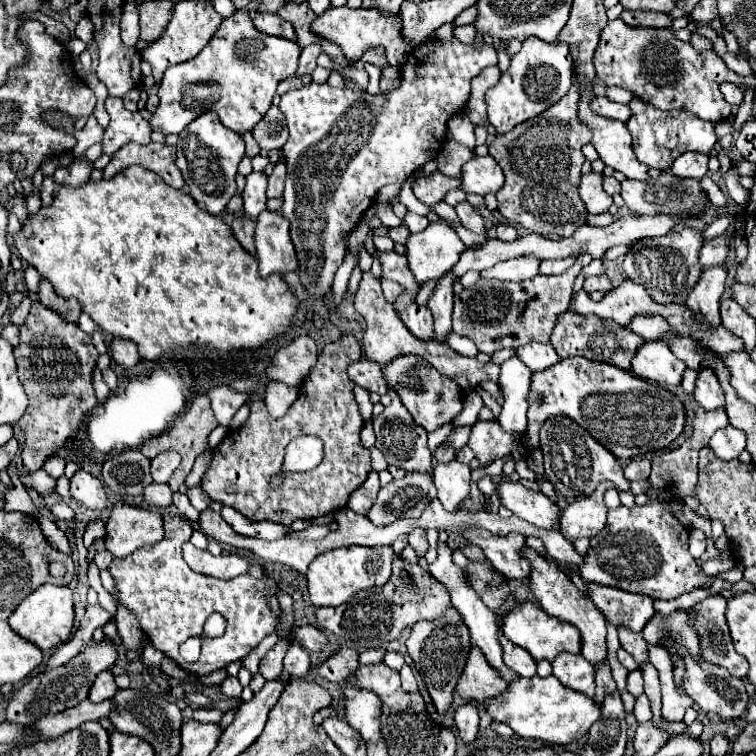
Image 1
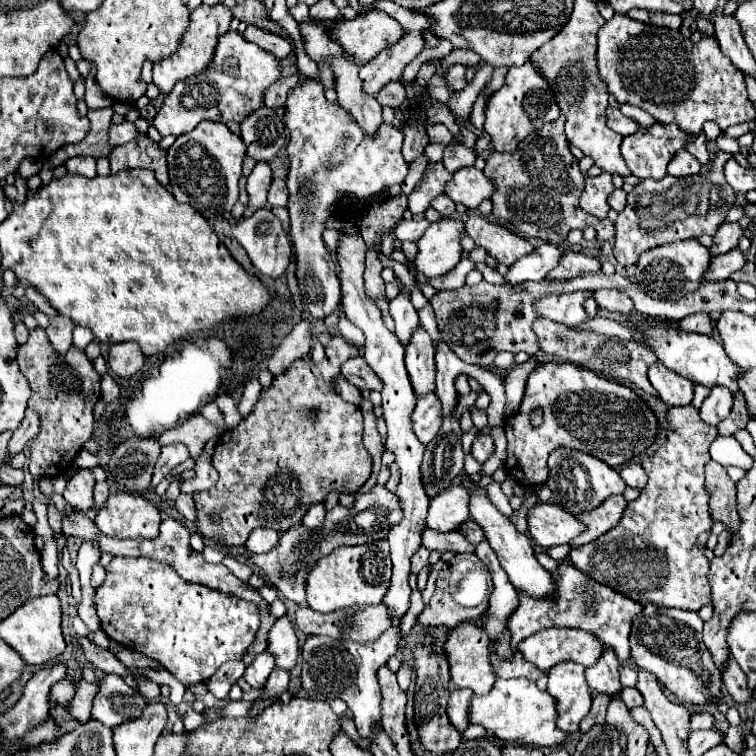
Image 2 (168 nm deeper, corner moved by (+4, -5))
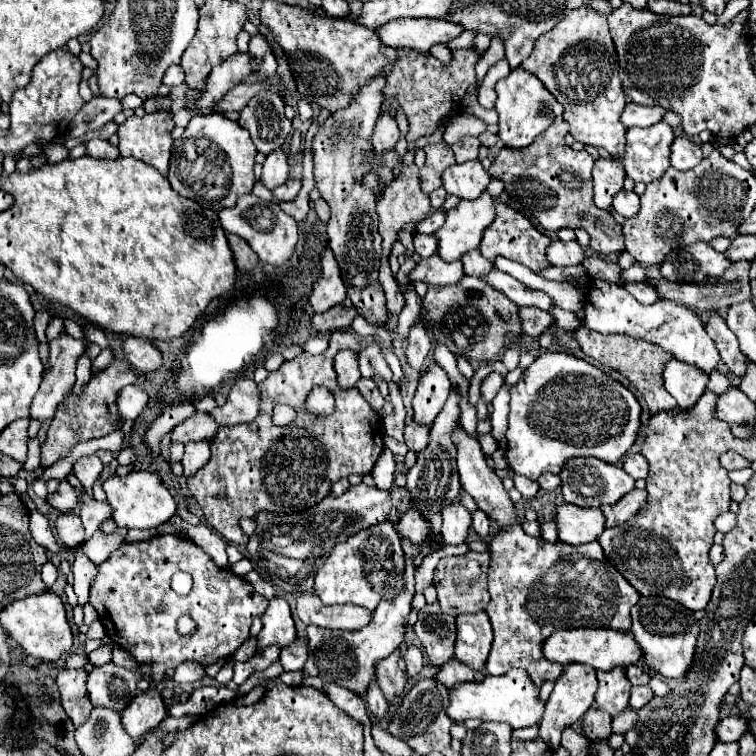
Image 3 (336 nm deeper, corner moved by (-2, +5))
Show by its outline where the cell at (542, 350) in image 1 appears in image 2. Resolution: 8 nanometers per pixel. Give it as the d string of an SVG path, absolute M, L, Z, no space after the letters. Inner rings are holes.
M531 358L525 364L515 366L507 376L505 376L505 392L507 392L507 404L505 404L505 416L511 416L513 412L519 410L523 394L525 394L525 380L527 376L537 368L537 360Z

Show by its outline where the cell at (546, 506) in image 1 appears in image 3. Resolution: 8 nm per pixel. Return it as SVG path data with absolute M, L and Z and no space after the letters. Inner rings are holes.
M563 504L557 508L555 518L559 540L567 544L587 544L595 542L605 530L605 516L599 508L575 508L573 504Z

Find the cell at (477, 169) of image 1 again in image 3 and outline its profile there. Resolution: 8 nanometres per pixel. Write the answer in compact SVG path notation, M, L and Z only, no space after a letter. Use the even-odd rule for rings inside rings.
M477 162L455 164L443 172L443 188L461 200L475 200L489 184L491 176Z

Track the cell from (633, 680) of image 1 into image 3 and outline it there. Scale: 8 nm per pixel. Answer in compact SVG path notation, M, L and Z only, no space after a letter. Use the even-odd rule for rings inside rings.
M635 686L633 692L631 692L631 702L629 702L629 706L635 708L635 710L639 710L639 708L643 708L651 698L653 698L653 692L651 692L649 686Z

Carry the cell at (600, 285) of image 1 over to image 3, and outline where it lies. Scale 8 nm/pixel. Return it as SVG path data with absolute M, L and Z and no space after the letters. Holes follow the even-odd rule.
M627 282L625 284L625 290L629 294L633 294L635 300L639 300L641 304L655 304L659 300L655 288L649 282L647 284L645 282Z

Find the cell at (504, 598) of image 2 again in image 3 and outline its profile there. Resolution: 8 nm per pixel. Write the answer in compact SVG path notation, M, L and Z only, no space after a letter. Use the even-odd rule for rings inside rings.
M475 510L475 512L471 512L471 516L473 516L473 528L475 528L475 532L477 532L481 538L489 538L491 526L489 526L487 514L483 514L481 510Z

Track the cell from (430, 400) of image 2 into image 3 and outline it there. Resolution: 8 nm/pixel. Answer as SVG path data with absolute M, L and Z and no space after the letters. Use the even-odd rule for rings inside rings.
M407 424L405 426L405 444L409 450L413 452L421 452L425 446L427 446L427 440L429 440L429 428L423 428L421 424Z

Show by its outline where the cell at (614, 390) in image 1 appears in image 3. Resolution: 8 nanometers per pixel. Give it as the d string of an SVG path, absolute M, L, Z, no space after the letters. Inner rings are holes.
M545 352L523 372L521 380L511 386L511 410L509 410L509 428L507 428L507 462L515 474L537 480L543 472L559 474L569 458L575 456L593 456L607 464L615 464L635 442L639 432L639 414L641 406L637 398L609 374L597 366L563 354L563 352Z

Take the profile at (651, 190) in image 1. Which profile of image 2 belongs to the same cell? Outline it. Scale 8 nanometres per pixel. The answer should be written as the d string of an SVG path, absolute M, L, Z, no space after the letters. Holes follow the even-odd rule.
M719 152L713 160L713 170L689 178L665 176L661 180L641 180L629 194L627 206L619 212L615 222L613 254L621 266L637 262L639 254L653 246L677 242L685 238L699 238L701 234L713 236L725 220L725 214L735 202L733 188L723 178L723 164L731 158L727 152Z

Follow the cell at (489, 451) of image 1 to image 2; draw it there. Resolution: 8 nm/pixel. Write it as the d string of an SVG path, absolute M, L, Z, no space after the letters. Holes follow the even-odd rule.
M477 434L475 440L473 440L473 446L471 446L471 456L483 464L489 460L489 456L495 452L495 444L493 444L493 438L489 434Z

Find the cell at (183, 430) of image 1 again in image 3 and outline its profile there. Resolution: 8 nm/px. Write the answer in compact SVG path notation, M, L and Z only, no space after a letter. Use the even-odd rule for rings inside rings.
M249 378L237 380L229 392L227 404L211 412L211 416L215 416L219 426L251 422L255 420L257 414L259 414L259 388L255 380L249 380Z

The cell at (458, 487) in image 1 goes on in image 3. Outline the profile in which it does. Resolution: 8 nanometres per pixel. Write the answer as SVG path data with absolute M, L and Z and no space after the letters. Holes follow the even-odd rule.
M459 502L443 510L443 542L445 544L463 544L471 528L471 512L465 510Z

